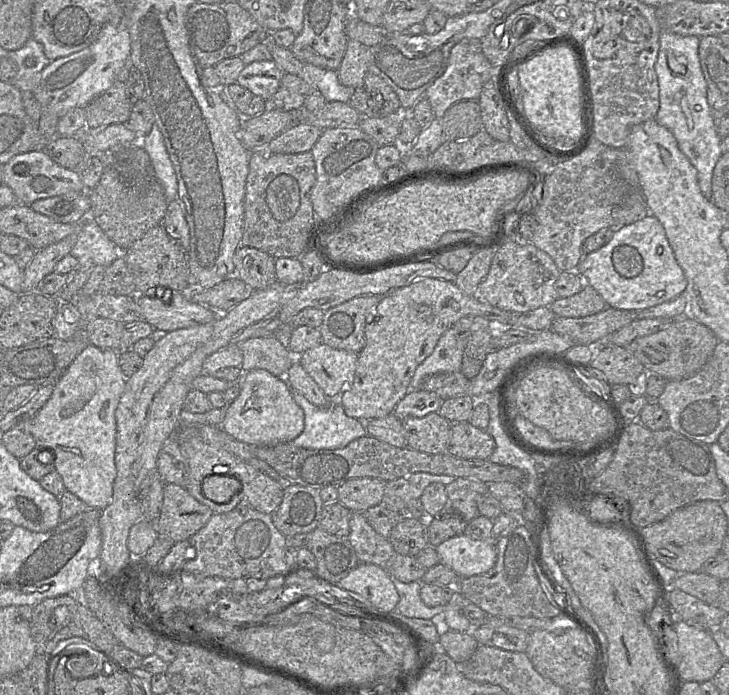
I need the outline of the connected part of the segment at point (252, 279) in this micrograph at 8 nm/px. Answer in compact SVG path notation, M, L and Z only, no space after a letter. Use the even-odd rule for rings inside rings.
M240 246L233 256L235 274L252 291L276 284L275 258L252 247Z

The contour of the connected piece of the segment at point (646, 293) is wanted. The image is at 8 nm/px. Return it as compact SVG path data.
M648 214L632 224L614 229L611 240L600 249L583 255L583 259L575 271L586 284L601 295L608 307L630 312L638 312L670 301L683 294L687 287L684 271L674 256L665 229L652 214Z

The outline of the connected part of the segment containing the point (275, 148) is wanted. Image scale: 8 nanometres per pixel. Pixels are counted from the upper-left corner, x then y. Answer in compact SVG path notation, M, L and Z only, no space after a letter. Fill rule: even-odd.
M297 121L272 139L265 152L270 154L298 154L311 151L322 129L306 122Z

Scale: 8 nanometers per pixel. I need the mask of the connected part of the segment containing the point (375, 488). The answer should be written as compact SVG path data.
M378 478L349 479L337 487L338 502L348 510L363 513L380 505L386 482Z

